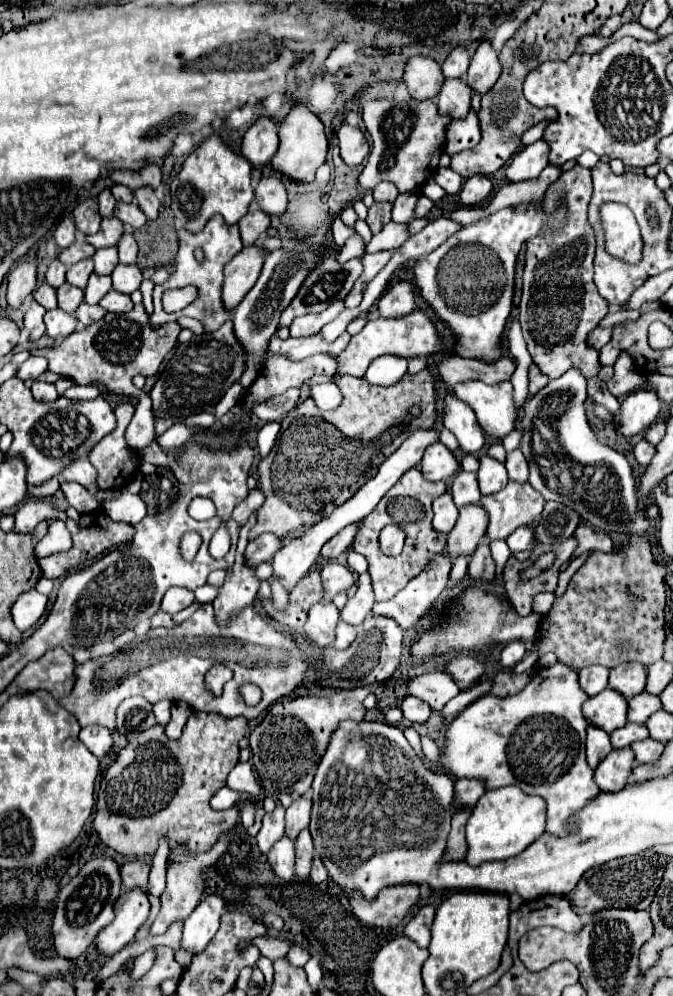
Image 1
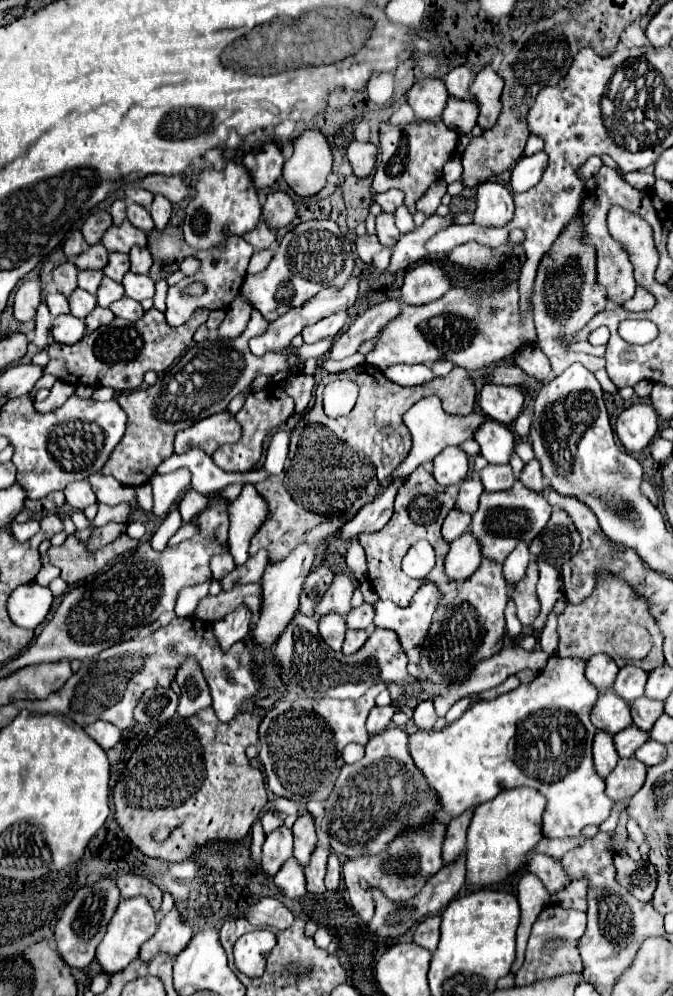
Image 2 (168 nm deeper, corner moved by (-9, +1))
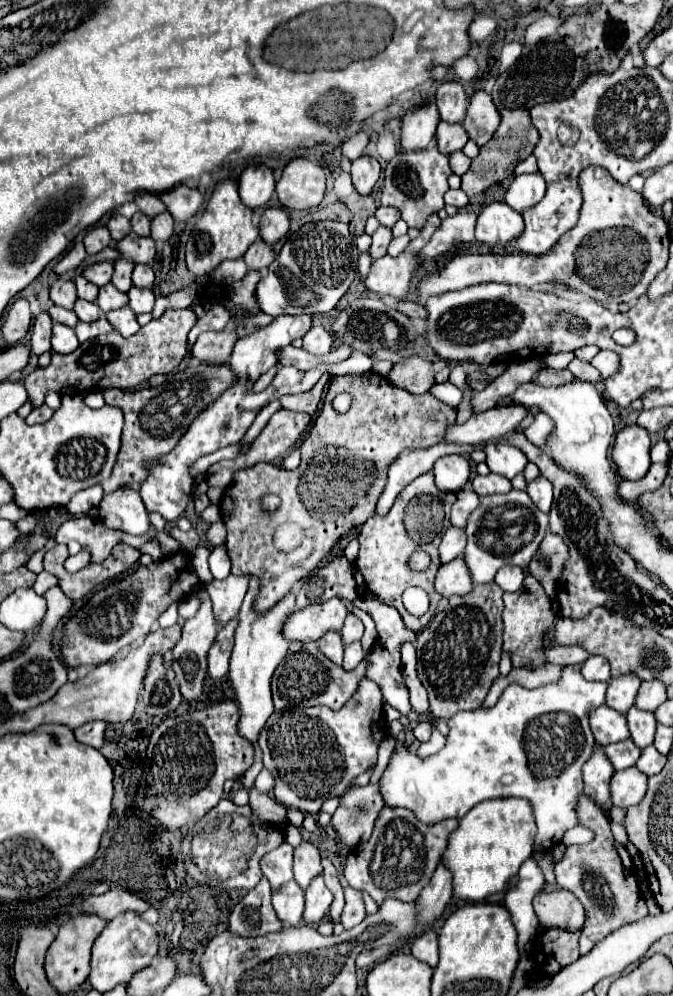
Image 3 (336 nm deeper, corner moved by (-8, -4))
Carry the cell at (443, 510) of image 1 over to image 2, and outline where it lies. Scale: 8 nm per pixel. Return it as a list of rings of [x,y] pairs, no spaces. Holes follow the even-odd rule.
[[[453,508],[453,510],[447,514],[445,522],[443,522],[441,534],[443,534],[443,538],[445,538],[447,542],[453,542],[455,538],[459,538],[459,536],[469,528],[469,524],[471,524],[471,514],[461,512],[459,508]]]

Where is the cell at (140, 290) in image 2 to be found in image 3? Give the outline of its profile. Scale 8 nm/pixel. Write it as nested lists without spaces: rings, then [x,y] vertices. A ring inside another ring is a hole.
[[[132,287],[130,291],[128,291],[128,305],[130,305],[130,309],[136,313],[136,315],[140,315],[140,313],[150,313],[152,311],[152,307],[154,307],[154,293],[152,293],[152,289],[140,289],[140,287]]]

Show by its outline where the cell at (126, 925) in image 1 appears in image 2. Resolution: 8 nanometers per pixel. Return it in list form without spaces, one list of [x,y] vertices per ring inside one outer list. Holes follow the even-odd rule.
[[[145,896],[121,900],[119,906],[117,906],[115,916],[109,922],[107,934],[99,942],[99,948],[97,948],[97,960],[99,960],[101,968],[105,972],[109,972],[109,974],[115,974],[115,972],[123,970],[139,954],[141,944],[147,942],[155,934],[155,928],[157,928],[155,912],[153,912],[153,908],[151,908],[151,904],[149,904],[149,900]]]

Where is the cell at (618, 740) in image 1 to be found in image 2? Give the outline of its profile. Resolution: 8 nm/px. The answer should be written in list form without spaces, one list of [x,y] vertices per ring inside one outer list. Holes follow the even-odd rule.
[[[629,726],[621,732],[617,732],[613,738],[615,738],[615,748],[617,748],[619,756],[621,758],[631,758],[635,754],[635,750],[649,740],[649,732],[645,732],[641,728],[635,728],[635,726]]]

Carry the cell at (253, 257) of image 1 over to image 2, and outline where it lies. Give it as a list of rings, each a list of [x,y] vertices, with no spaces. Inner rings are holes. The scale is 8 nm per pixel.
[[[237,294],[235,300],[229,304],[225,320],[219,326],[219,336],[223,336],[223,338],[239,336],[249,322],[251,310],[253,310],[253,306],[249,304],[249,300],[243,294]]]

